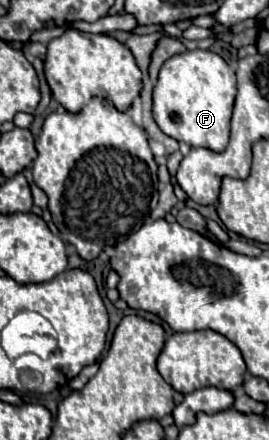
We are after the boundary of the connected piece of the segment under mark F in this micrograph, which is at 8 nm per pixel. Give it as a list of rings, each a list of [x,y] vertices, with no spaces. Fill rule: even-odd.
[[[186,51],[182,55],[170,57],[162,69],[158,83],[154,87],[154,121],[158,127],[172,139],[184,141],[190,147],[206,147],[212,151],[224,151],[228,145],[230,135],[230,119],[232,119],[232,107],[236,99],[236,75],[230,69],[230,65],[212,51]]]

